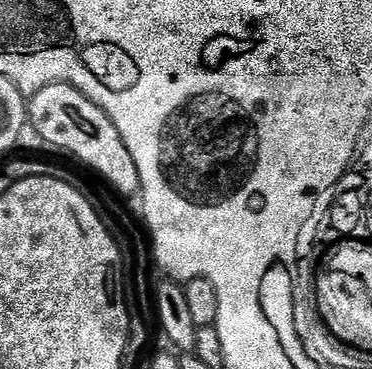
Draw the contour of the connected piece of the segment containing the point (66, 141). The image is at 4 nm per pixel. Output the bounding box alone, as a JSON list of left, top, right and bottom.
[29,84,139,198]

